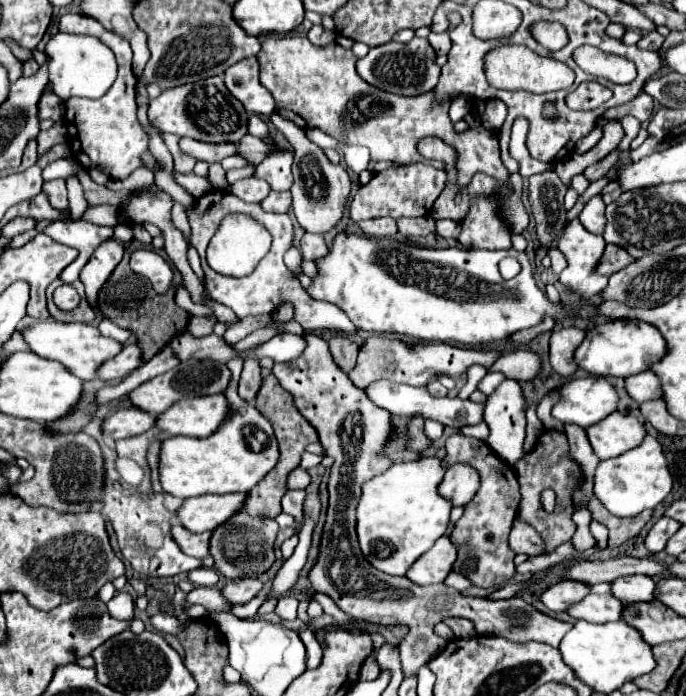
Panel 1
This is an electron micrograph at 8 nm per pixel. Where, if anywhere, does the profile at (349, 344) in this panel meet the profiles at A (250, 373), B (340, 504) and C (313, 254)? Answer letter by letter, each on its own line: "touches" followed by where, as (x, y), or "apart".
A: apart
B: touches (333, 358)
C: apart

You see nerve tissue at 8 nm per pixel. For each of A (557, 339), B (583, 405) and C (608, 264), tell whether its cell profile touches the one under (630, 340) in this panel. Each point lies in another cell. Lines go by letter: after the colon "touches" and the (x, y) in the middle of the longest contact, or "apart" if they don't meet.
A: touches (577, 348)
B: touches (598, 375)
C: apart

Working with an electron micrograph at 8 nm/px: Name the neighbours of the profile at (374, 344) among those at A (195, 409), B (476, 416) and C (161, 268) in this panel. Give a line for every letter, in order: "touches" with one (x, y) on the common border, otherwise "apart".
A: apart
B: touches (395, 382)
C: apart

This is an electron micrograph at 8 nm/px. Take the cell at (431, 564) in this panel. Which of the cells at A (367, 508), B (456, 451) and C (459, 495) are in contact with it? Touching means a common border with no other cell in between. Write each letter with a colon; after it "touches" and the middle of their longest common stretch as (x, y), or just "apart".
A: touches (423, 554)
B: touches (457, 551)
C: apart

